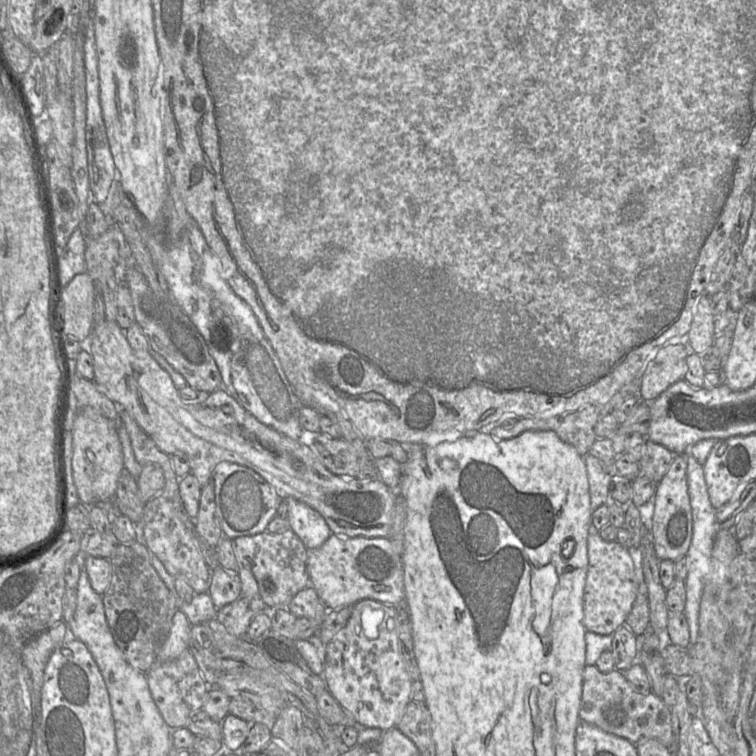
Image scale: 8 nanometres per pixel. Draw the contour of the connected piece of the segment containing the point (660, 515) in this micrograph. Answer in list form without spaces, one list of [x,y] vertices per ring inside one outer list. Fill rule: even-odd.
[[[675,455],[668,471],[656,486],[652,515],[652,535],[655,552],[660,560],[675,562],[680,557],[686,556],[690,547],[693,535],[693,521],[686,469],[685,455]]]

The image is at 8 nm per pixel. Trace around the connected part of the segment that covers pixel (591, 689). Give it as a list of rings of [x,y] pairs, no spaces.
[[[596,665],[585,666],[579,719],[634,744],[641,739],[656,739],[671,753],[673,752],[674,733],[671,707],[654,693],[636,692],[625,678],[624,673],[616,669],[602,673]]]

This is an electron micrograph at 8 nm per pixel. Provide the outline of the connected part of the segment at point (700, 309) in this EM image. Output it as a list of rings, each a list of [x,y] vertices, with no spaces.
[[[702,295],[697,302],[690,330],[687,334],[690,350],[700,355],[714,343],[714,318],[710,298]]]

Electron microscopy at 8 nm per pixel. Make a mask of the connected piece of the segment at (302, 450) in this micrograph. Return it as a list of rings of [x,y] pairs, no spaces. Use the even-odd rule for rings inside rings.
[[[116,321],[94,325],[86,346],[93,358],[96,386],[128,411],[162,452],[186,454],[190,473],[202,487],[216,465],[228,461],[253,469],[282,499],[294,498],[316,510],[337,536],[377,538],[390,534],[395,492],[380,478],[361,480],[331,473],[311,447],[259,422],[223,388],[207,397],[201,394],[199,402],[182,401],[170,375],[149,352],[133,349]]]

